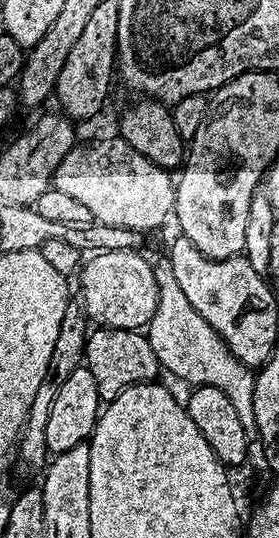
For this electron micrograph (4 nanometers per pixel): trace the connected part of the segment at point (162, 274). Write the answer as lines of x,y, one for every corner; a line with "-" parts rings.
164,255
162,259
156,259
153,272
158,289
157,307
152,321
146,328
146,336
149,344
152,345
153,352
156,353
159,366
190,383
189,386
208,386
224,392
235,406
240,421
244,422
244,433
247,434
248,441
255,444
259,438
252,409
255,387
253,370
243,365
228,350
222,338
204,321
204,317
189,305
188,299
181,292
180,285
177,284
176,277
173,276
169,256

